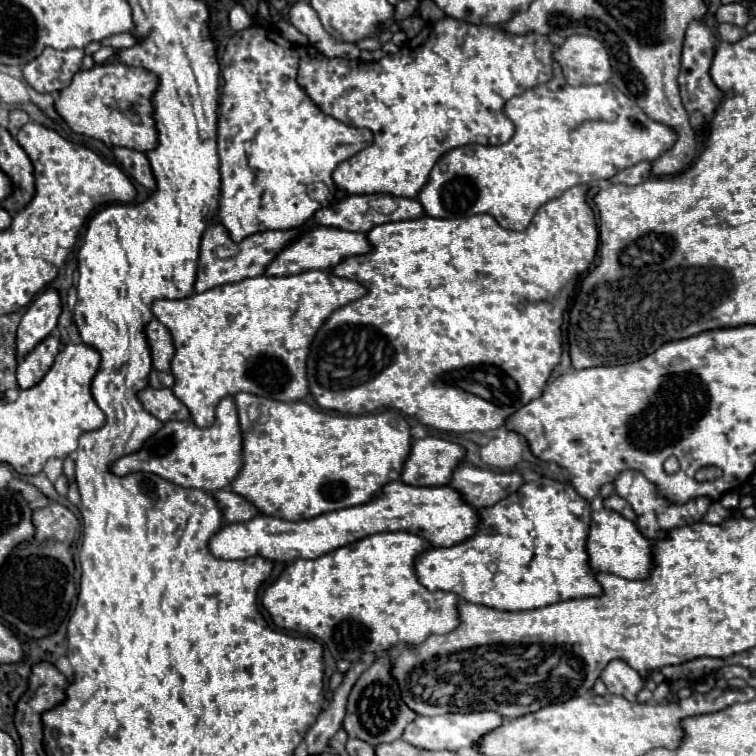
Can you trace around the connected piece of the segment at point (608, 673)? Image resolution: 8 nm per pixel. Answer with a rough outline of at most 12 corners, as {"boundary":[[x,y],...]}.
{"boundary":[[611,660],[601,680],[611,694],[637,700],[645,680],[623,660]]}

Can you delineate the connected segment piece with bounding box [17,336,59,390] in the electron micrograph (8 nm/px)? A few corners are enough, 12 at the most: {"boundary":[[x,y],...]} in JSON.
{"boundary":[[45,338],[17,364],[21,390],[33,388],[53,366],[59,338]]}

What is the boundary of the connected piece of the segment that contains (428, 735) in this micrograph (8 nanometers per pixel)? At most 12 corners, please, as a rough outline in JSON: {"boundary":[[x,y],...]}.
{"boundary":[[499,712],[417,716],[403,740],[425,750],[475,746]]}

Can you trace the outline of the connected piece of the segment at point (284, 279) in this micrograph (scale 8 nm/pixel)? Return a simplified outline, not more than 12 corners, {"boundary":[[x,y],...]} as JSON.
{"boundary":[[325,270],[155,300],[173,392],[303,400],[309,346],[367,288]]}

